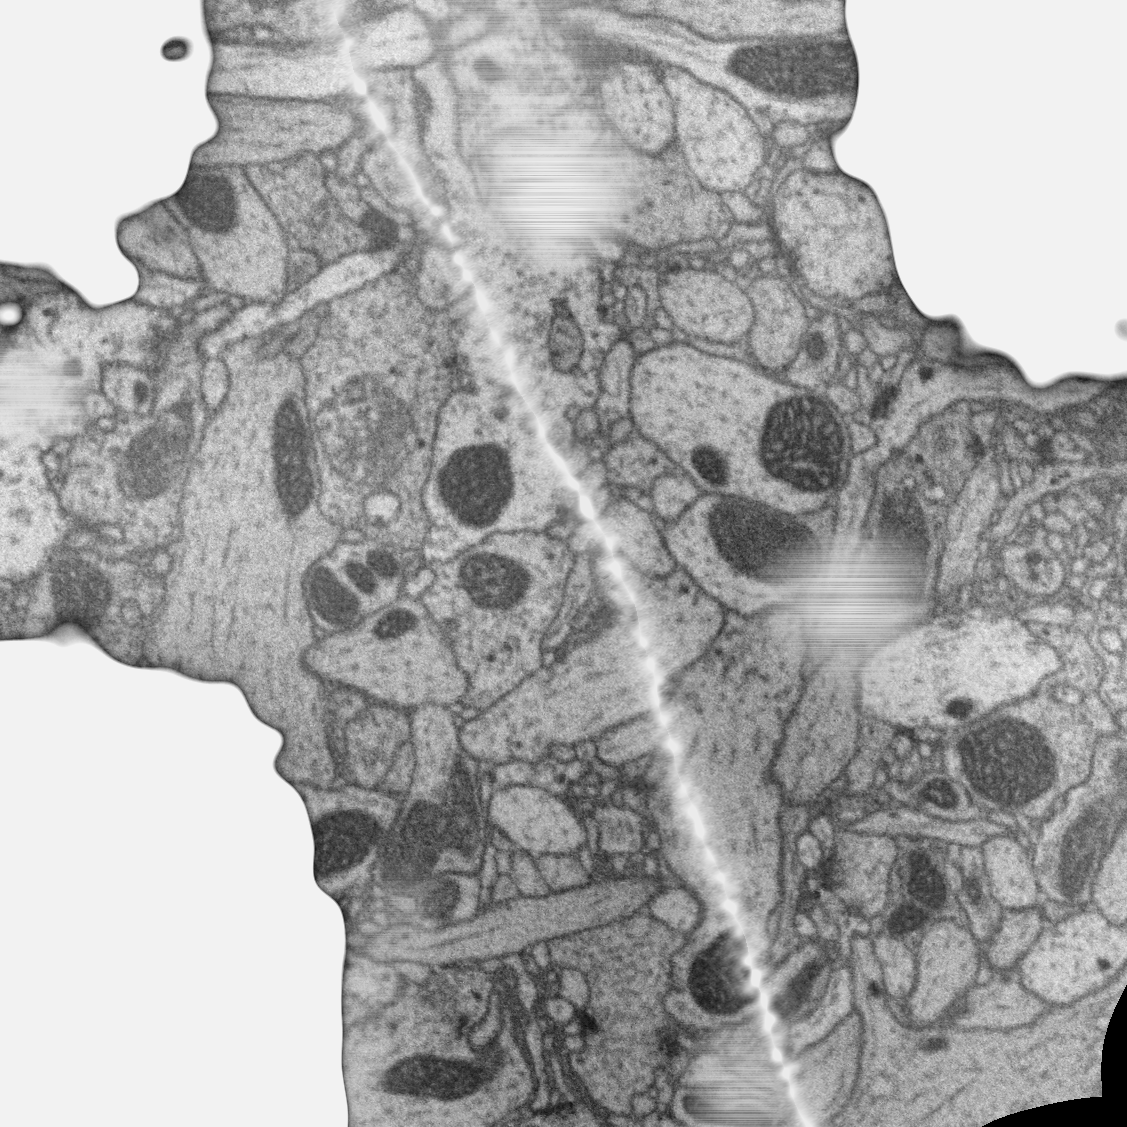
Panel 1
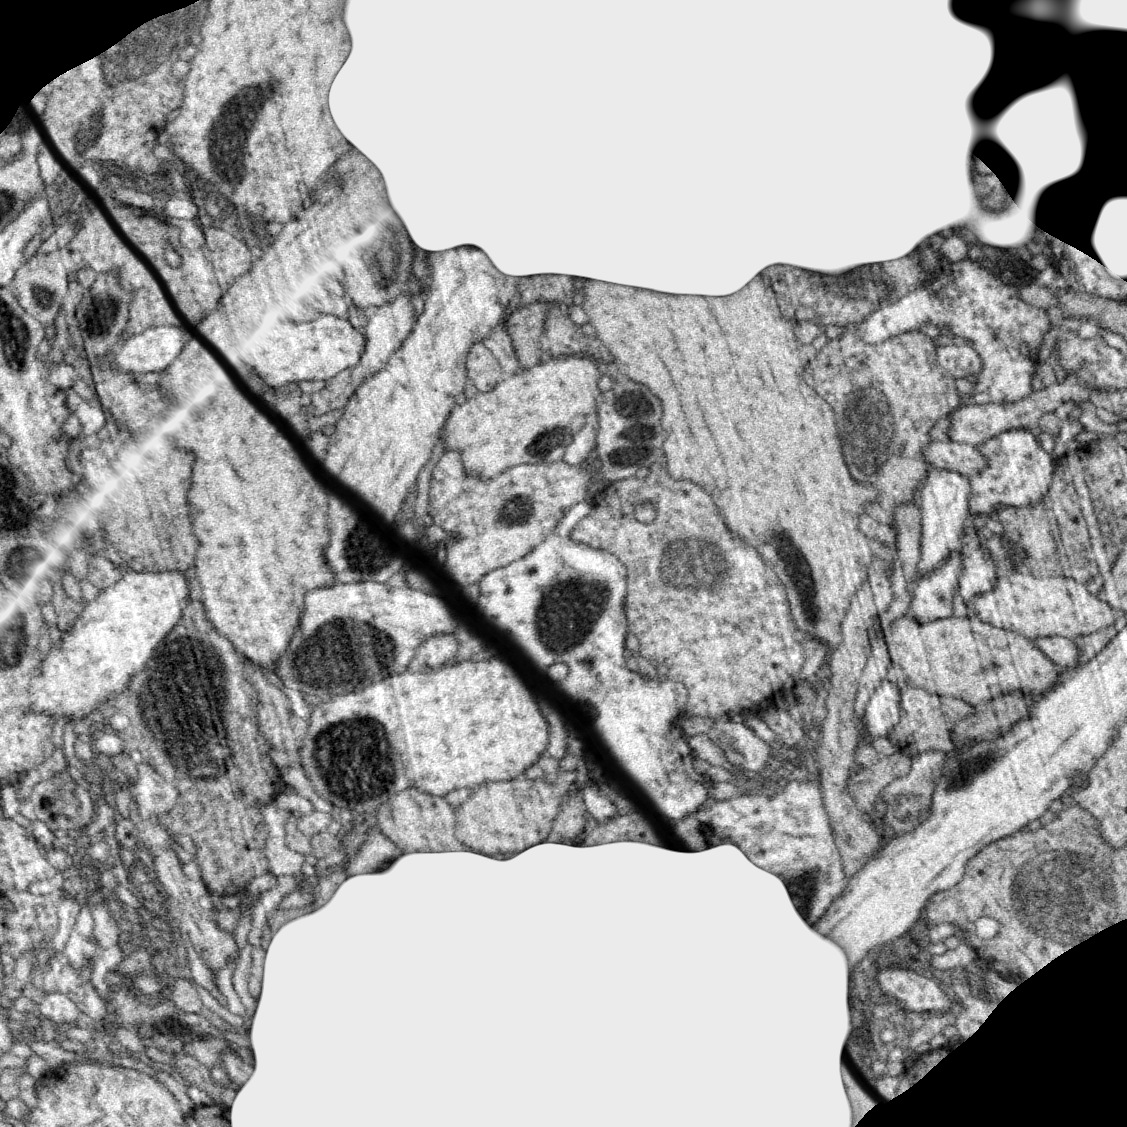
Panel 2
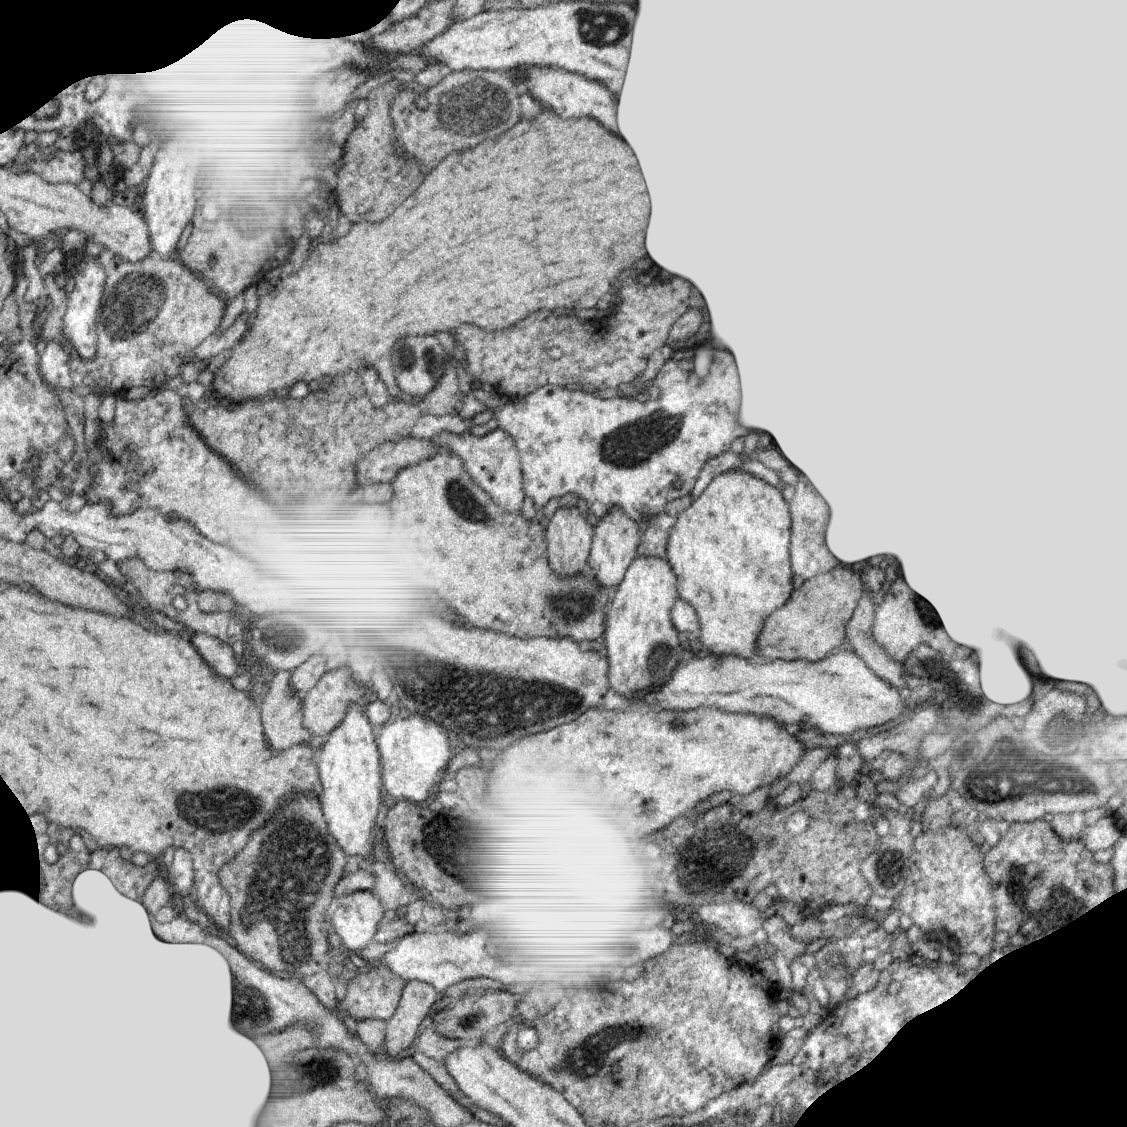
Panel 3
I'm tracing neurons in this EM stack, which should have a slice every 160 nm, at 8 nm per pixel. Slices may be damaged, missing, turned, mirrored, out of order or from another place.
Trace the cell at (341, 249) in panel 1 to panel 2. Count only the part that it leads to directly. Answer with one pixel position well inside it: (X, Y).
(926, 721)

